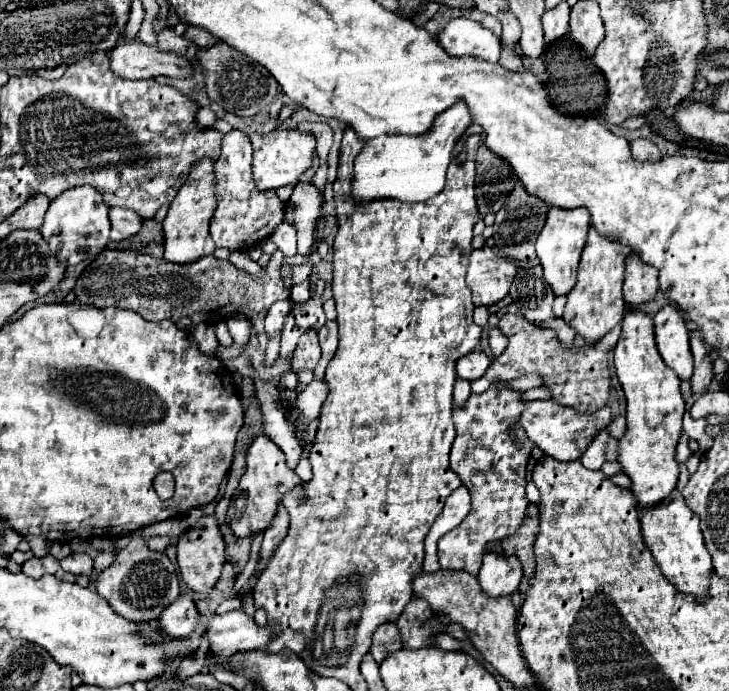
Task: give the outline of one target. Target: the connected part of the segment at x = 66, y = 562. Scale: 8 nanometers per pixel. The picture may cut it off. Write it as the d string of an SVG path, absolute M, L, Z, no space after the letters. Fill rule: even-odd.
M73 553L61 561L61 567L73 575L91 575L93 561L85 553Z

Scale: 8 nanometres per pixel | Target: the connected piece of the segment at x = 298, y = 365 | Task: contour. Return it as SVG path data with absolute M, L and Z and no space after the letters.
M305 331L297 343L295 357L291 363L291 369L297 373L299 369L315 369L317 361L321 357L321 347L319 347L319 337L317 331Z

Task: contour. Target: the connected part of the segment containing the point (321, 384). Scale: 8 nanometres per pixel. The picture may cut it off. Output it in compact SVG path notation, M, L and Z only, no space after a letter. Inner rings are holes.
M313 379L295 399L295 415L299 415L299 425L309 425L319 417L321 405L327 399L329 387L325 379Z

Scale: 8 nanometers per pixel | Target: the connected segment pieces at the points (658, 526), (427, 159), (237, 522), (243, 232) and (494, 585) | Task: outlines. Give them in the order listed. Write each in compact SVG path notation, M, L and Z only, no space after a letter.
M673 491L667 501L653 509L641 509L641 531L647 547L651 549L655 561L659 563L665 577L683 593L695 597L709 595L709 577L713 573L711 557L705 551L703 535L699 529L699 517L685 505L685 499Z
M463 101L447 109L435 119L429 133L423 135L379 135L367 139L355 157L355 175L351 181L351 197L355 203L371 203L375 199L399 199L403 203L421 203L441 193L451 153L469 127L469 111Z
M257 437L247 451L247 471L233 495L233 503L225 515L225 523L231 527L235 537L251 537L267 531L273 517L277 515L283 495L297 485L301 485L301 479L287 467L283 451L269 437Z
M233 129L223 137L223 151L213 165L215 171L215 199L217 207L211 217L211 237L217 247L233 251L251 249L271 237L275 227L283 223L285 203L275 195L275 191L259 193L255 191L255 181L251 175L251 143L243 131Z
M485 553L479 571L479 583L491 597L513 595L523 579L523 567L517 557L499 553Z

